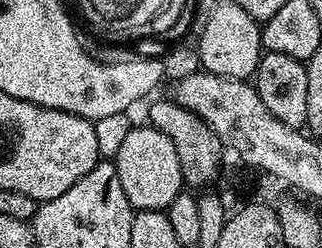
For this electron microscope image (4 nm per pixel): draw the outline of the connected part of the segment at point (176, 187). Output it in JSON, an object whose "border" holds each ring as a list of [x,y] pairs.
{"border":[[[133,126],[123,139],[114,163],[118,170],[118,182],[122,182],[122,190],[126,190],[126,198],[133,209],[142,212],[163,212],[185,187],[174,142],[154,127]]]}

